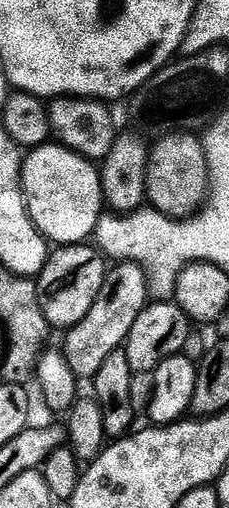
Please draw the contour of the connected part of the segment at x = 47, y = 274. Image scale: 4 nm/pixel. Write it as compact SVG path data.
M82 242L54 247L45 260L43 270L35 278L39 306L43 306L50 329L68 330L83 322L83 318L87 318L87 310L95 306L95 298L99 298L99 290L103 290L107 260L96 247L89 246Z

